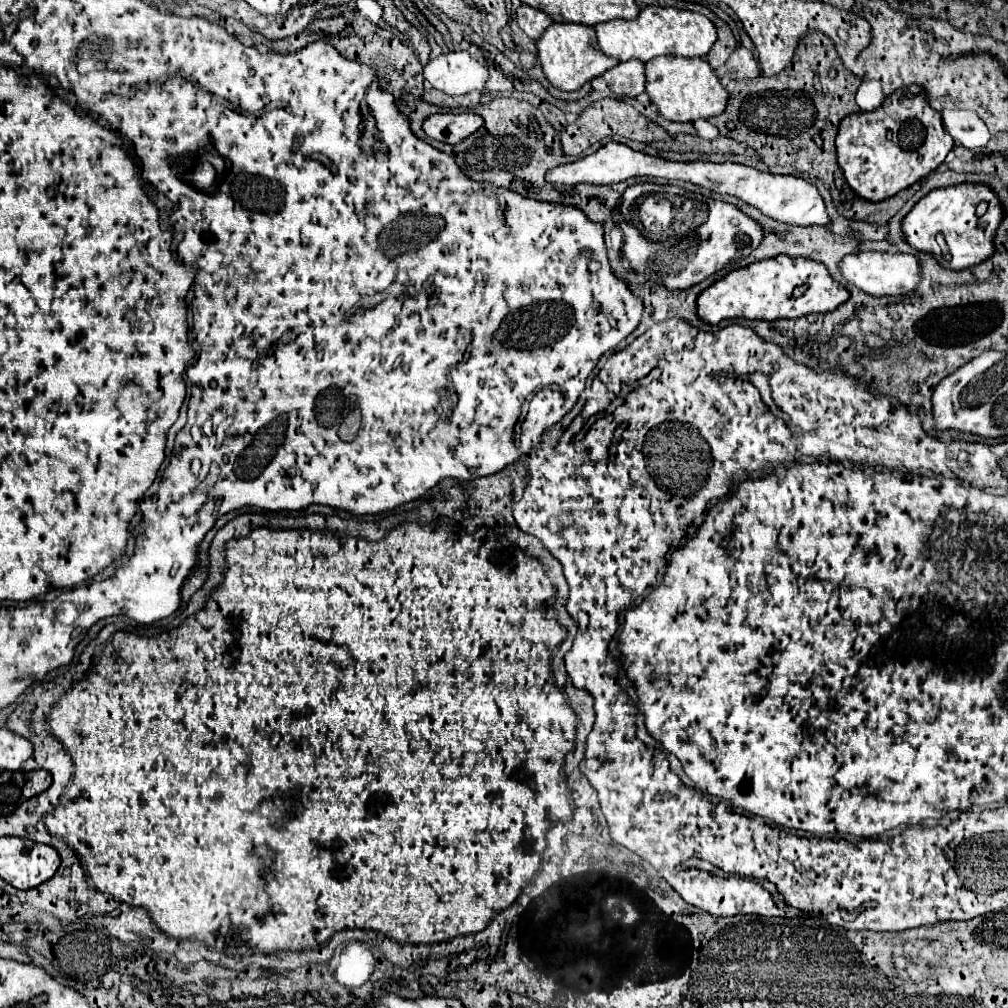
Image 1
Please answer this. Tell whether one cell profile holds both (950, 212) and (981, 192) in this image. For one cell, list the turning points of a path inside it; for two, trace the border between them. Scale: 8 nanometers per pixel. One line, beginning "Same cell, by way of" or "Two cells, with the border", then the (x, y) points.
Same cell, by way of (958, 201)

